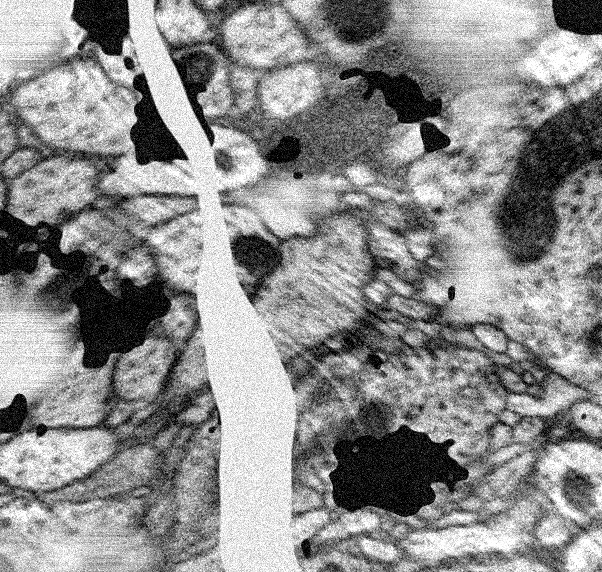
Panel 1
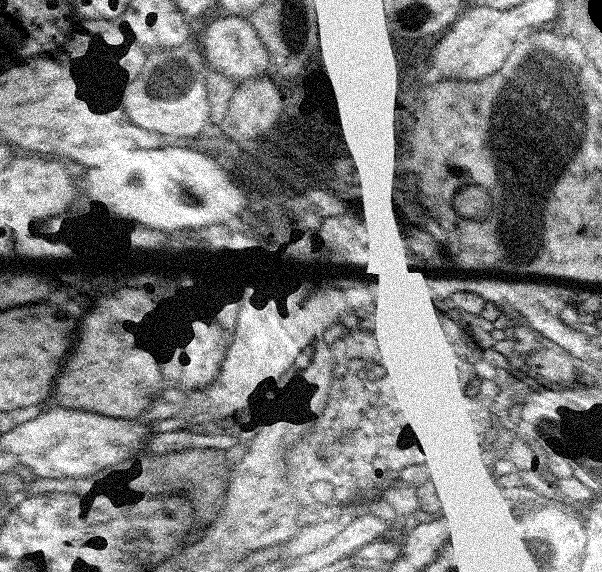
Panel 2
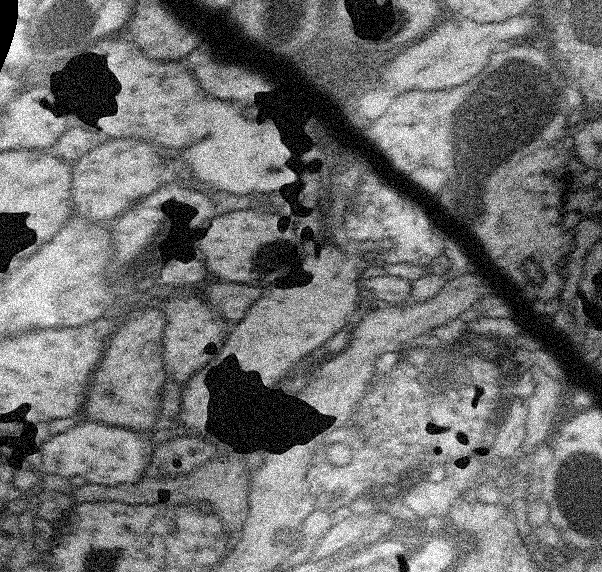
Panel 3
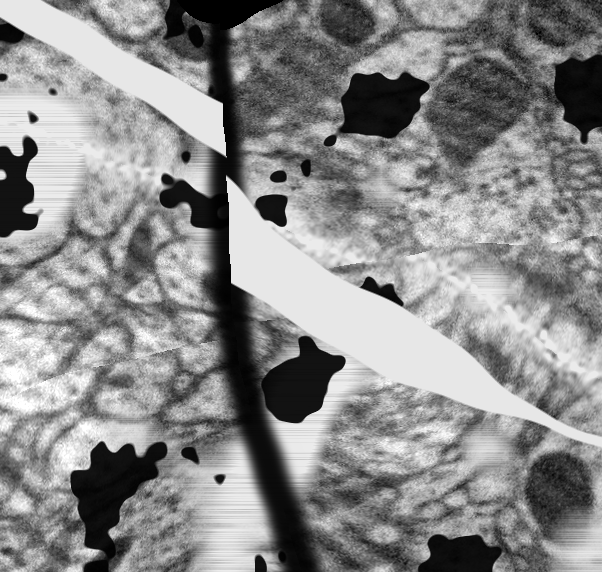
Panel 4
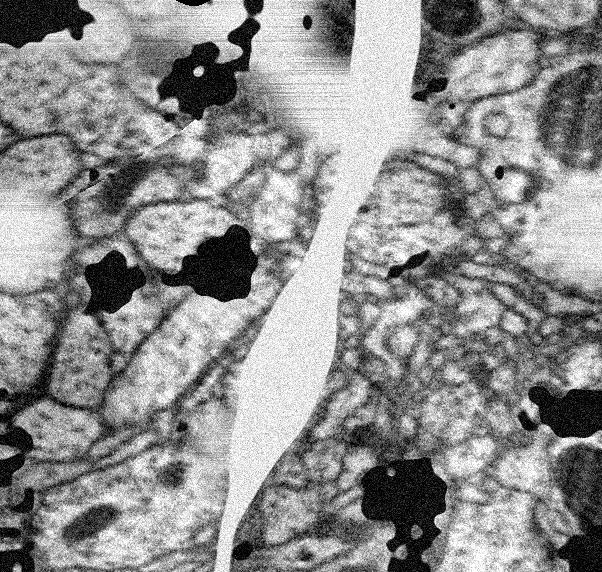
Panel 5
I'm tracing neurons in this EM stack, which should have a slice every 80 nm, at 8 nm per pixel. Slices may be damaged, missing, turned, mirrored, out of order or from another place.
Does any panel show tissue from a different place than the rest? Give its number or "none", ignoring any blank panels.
none

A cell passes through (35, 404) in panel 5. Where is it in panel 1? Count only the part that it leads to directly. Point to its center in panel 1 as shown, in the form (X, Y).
(36, 460)

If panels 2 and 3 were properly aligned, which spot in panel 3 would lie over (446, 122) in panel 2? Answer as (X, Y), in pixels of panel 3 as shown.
(412, 122)

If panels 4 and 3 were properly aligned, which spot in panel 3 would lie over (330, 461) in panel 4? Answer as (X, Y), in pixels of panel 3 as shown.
(389, 433)

